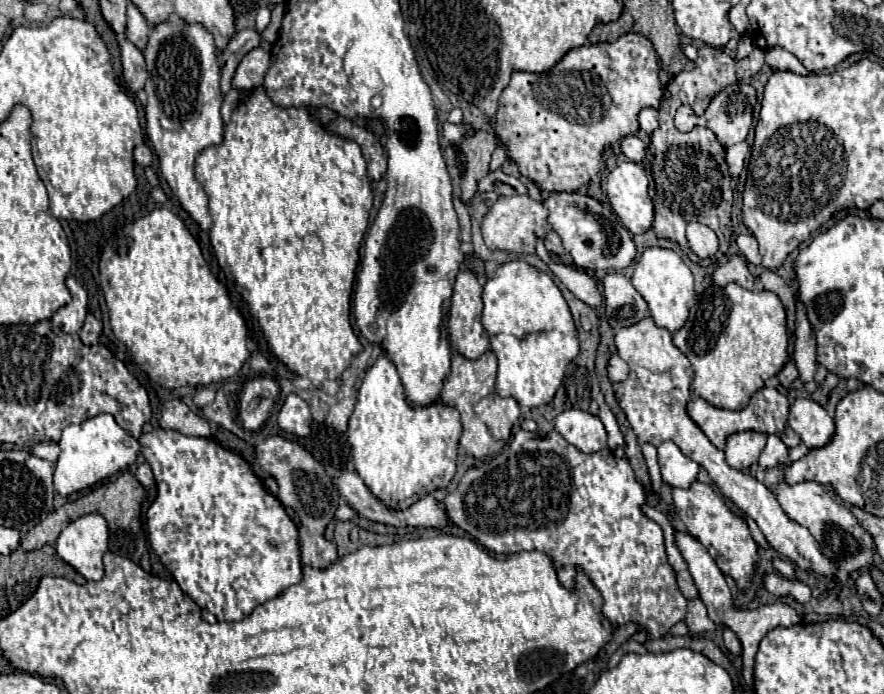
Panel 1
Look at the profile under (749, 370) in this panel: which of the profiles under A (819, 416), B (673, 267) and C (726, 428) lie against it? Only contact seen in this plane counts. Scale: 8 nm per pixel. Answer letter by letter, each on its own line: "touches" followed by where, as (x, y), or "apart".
A: apart
B: touches (687, 317)
C: touches (724, 408)

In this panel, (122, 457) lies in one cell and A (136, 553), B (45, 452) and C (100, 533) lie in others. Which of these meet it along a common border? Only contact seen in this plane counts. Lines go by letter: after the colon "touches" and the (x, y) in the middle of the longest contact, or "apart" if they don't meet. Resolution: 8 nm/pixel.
A: touches (109, 478)
B: touches (59, 452)
C: apart

